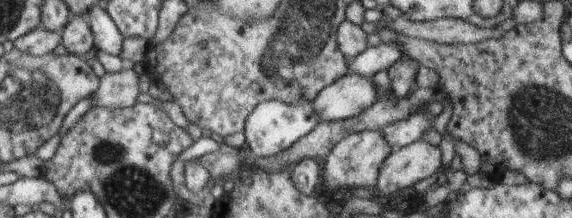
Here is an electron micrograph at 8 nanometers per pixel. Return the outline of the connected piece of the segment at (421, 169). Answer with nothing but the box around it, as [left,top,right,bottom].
[373,140,442,198]

